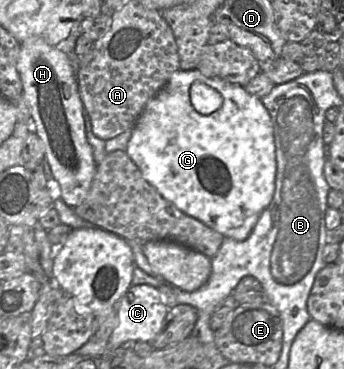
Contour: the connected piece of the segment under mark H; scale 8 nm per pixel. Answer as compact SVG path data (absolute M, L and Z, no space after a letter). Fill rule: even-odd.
M26 40L20 43L17 71L32 115L32 128L44 144L44 159L58 184L56 196L75 208L90 190L96 163L86 136L84 105L72 61L66 53L42 40Z

